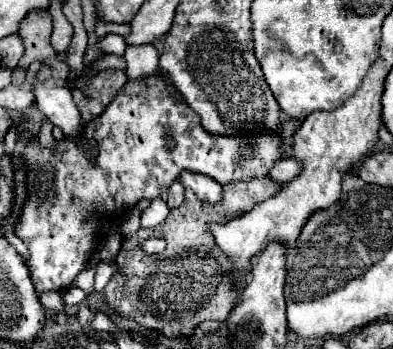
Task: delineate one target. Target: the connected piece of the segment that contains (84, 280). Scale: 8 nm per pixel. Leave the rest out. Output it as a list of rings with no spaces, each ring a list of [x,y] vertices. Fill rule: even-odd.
[[[84,269],[74,280],[73,286],[75,284],[76,287],[81,288],[86,292],[86,294],[94,293],[94,287],[91,285],[89,288],[89,284],[94,284],[94,276],[96,269]]]

